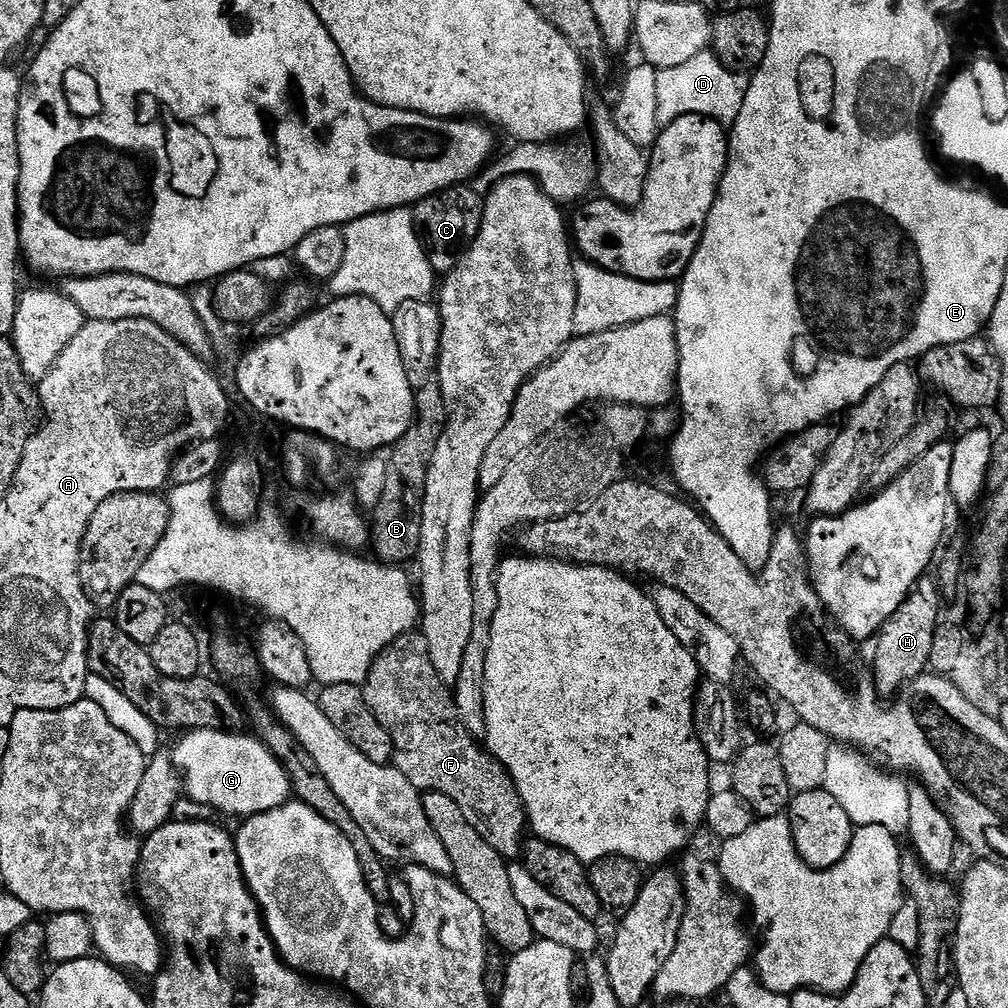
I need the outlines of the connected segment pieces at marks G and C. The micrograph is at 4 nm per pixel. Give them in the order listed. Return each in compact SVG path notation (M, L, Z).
M188 730L170 752L182 777L182 788L196 804L209 804L228 816L247 818L289 803L292 780L278 758L255 735L214 730Z
M470 186L447 188L433 196L420 200L411 209L412 221L416 227L416 237L420 239L422 250L437 274L453 272L460 257L468 251L482 226L484 202Z

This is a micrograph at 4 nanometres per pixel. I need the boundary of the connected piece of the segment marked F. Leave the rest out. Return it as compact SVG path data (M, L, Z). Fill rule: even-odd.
M419 631L411 632L378 654L368 681L362 686L374 718L386 726L394 742L392 764L421 793L441 792L446 798L454 798L462 814L466 814L466 822L500 856L519 857L526 839L526 817L514 782L499 759L487 747L479 748L477 737L462 726L453 689L438 678L426 638Z

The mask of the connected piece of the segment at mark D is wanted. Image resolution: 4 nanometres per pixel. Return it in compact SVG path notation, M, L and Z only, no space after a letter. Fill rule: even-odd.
M711 50L694 54L694 58L682 62L682 66L661 68L657 74L658 122L663 126L686 114L698 114L730 126L742 111L742 102L746 102L748 81L749 77L745 73L731 72Z

